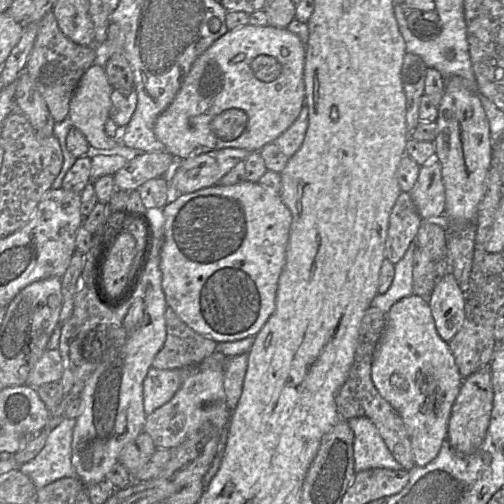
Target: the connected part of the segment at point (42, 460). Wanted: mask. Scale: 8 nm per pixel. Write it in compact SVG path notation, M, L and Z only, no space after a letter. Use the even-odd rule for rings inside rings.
M66 418L51 431L44 448L31 461L20 466L20 471L28 476L39 490L62 478L77 478L72 465L72 437L76 419Z

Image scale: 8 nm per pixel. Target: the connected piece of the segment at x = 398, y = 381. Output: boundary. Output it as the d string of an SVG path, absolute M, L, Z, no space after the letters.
M412 294L392 305L386 314L385 330L373 353L371 378L381 397L395 409L405 425L415 466L426 466L436 458L447 438L452 406L463 381L448 343L436 330L427 298Z

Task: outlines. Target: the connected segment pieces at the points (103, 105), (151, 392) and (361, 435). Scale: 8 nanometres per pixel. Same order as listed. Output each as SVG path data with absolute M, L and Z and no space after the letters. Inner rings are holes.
M93 64L82 76L70 100L68 118L73 126L81 131L88 141L91 150L98 154L119 155L127 161L142 153L124 146L118 139L108 137L105 133L105 123L111 109L111 92L113 88L108 82L105 68Z
M150 367L143 381L143 409L149 416L172 399L192 369L160 370Z
M357 417L346 421L354 434L353 456L356 473L374 468L404 470L390 453L371 420Z

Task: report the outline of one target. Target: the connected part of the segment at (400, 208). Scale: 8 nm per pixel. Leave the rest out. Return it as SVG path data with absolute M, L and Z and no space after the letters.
M401 192L390 213L385 243L385 258L393 265L403 258L410 244L416 241L421 224L422 218L410 193Z

